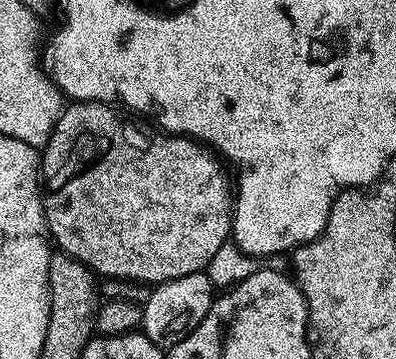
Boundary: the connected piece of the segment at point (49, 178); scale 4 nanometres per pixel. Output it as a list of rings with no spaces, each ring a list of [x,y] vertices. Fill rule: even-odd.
[[[74,101],[72,104],[66,105],[61,111],[61,118],[55,124],[55,128],[51,132],[49,137],[49,143],[43,148],[43,153],[39,158],[39,170],[43,175],[43,201],[45,204],[45,225],[47,227],[47,233],[55,243],[56,249],[60,253],[68,254],[71,258],[77,258],[85,266],[89,267],[93,271],[94,275],[100,276],[102,279],[124,279],[136,284],[160,284],[162,282],[174,282],[177,278],[192,278],[200,275],[202,271],[206,269],[211,260],[211,256],[215,256],[215,252],[219,252],[219,248],[223,248],[231,238],[231,231],[233,229],[233,211],[235,209],[235,194],[231,189],[231,178],[225,175],[225,170],[222,159],[218,157],[216,153],[210,147],[194,140],[185,137],[183,134],[171,134],[168,132],[156,132],[157,134],[148,134],[145,130],[136,130],[131,123],[125,122],[125,118],[121,114],[116,114],[113,111],[112,105],[104,102],[79,102]]]

